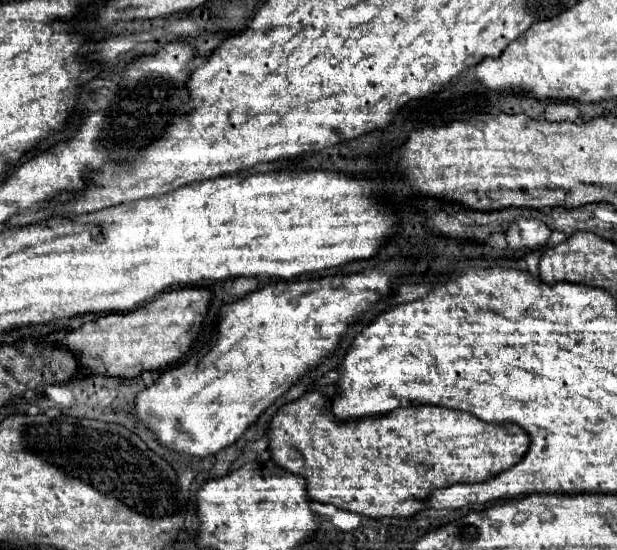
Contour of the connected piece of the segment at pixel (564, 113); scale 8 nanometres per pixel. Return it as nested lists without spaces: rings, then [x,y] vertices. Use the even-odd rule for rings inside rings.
[[[553,102],[545,108],[545,118],[549,122],[561,122],[561,120],[575,122],[575,120],[579,120],[579,110],[577,110],[577,106],[567,104],[567,102]]]

